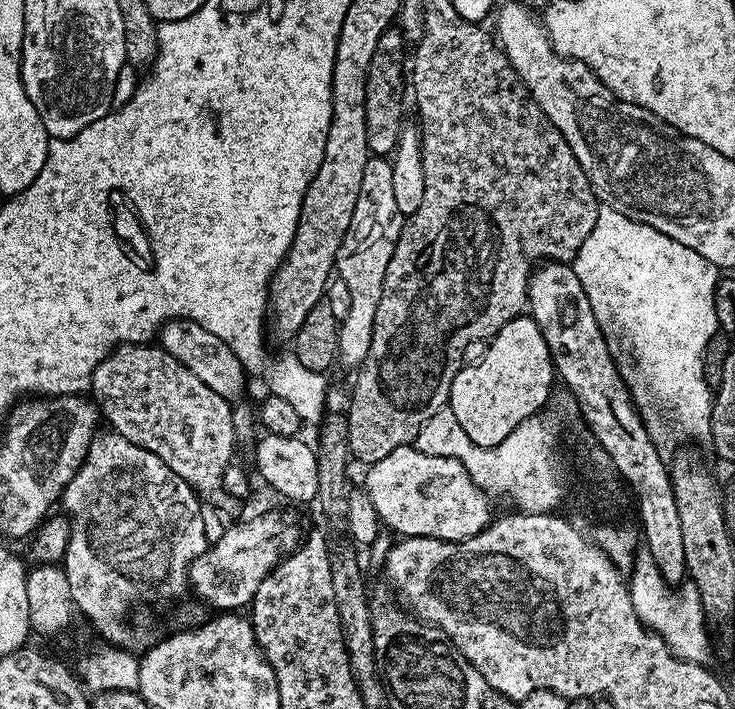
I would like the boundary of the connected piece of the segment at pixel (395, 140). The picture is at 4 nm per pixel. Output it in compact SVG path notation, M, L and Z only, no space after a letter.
M395 27L388 28L382 34L382 38L378 42L378 50L374 50L374 58L370 58L370 70L368 71L368 77L366 78L366 146L369 153L374 156L382 156L385 158L391 157L395 153L396 145L400 142L400 134L402 131L402 123L400 119L404 116L404 92L406 96L406 52L404 56L404 47L406 47L406 41L399 31Z

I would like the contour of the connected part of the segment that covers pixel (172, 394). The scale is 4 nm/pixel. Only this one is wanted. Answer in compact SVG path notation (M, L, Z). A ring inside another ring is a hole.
M151 343L122 344L94 370L90 396L106 424L108 420L107 427L111 431L162 458L162 462L170 466L178 478L185 480L195 490L201 501L208 502L222 496L224 471L233 463L232 451L238 448L232 425L232 404L214 394L206 382L190 374L190 370L186 370L178 358Z

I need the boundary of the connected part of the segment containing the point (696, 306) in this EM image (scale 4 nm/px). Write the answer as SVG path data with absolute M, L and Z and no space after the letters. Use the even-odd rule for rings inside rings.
M601 207L590 238L582 242L571 265L582 282L582 290L586 290L586 298L590 298L594 318L598 318L598 326L608 339L608 348L620 365L620 377L626 381L628 393L648 431L658 433L664 424L665 412L682 435L707 437L710 389L704 380L703 354L706 343L719 331L714 311L716 267L706 262L698 250L690 250L690 246L674 242L674 238L654 230L654 226L646 226L606 207Z

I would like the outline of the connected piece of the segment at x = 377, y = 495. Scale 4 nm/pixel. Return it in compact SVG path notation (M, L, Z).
M411 444L398 446L398 450L390 450L386 458L371 465L364 476L363 491L367 492L370 502L374 502L374 510L378 510L381 525L385 529L393 528L397 537L425 536L439 540L465 540L476 536L483 528L487 528L494 519L493 501L487 492L481 490L470 478L466 466L458 462L458 458L446 458L426 454Z

